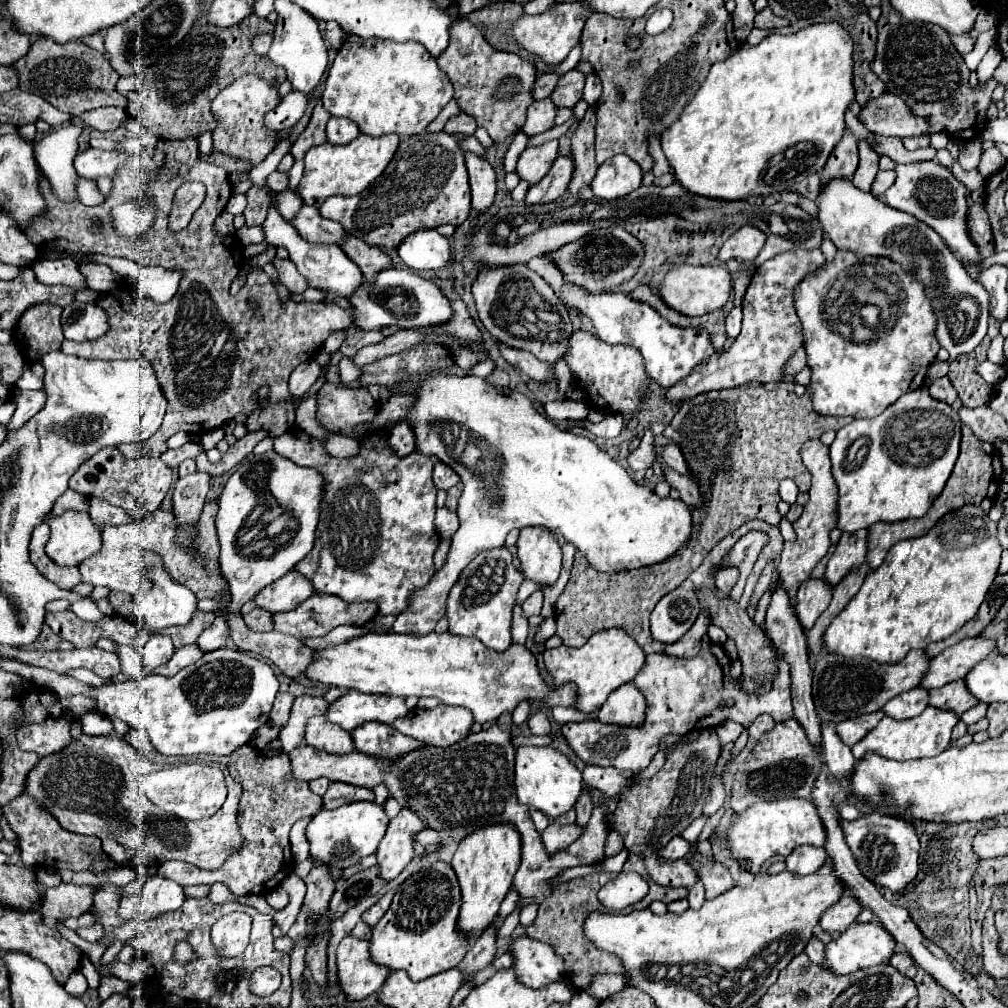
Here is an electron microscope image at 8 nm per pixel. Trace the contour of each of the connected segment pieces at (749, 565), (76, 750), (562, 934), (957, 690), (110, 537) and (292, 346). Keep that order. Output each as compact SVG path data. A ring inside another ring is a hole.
M749 531L747 535L743 535L735 545L733 549L725 555L723 559L723 567L725 565L737 565L737 569L741 571L741 577L737 581L737 585L731 589L729 593L729 599L731 601L739 601L741 599L741 593L743 593L743 587L745 587L745 581L761 553L761 549L765 547L765 543L769 541L769 535L763 533L763 531Z
M81 735L79 739L75 739L69 747L65 747L61 753L55 753L55 755L49 755L49 757L43 757L39 759L39 763L35 765L35 769L29 773L29 779L27 779L27 793L33 795L35 799L39 799L55 817L57 821L61 821L61 825L73 833L81 833L81 835L95 835L95 837L101 837L103 841L103 851L113 857L121 867L129 867L129 869L135 869L139 865L151 865L151 867L159 867L161 863L165 861L171 861L171 859L179 859L179 861L187 861L187 863L193 863L201 869L219 869L233 853L237 853L243 845L243 835L237 827L237 805L239 805L239 799L241 799L241 785L237 785L227 767L221 765L221 771L225 775L225 781L227 781L227 801L223 803L223 807L213 815L213 817L205 817L205 819L199 819L199 821L185 821L185 819L179 819L179 817L173 817L165 811L161 811L157 805L153 805L145 793L139 789L141 781L139 777L145 777L149 775L151 767L155 771L159 771L159 765L155 763L149 763L137 749L133 749L125 739L119 739L115 735L109 735L109 737L91 737L91 735ZM123 827L131 829L131 827L139 827L143 833L145 833L145 839L147 843L153 841L153 853L141 853L141 851L133 851L133 849L127 849L125 845L121 845L117 839L115 839L115 833L121 831Z
M599 871L599 873L587 875L587 877L579 877L579 879L557 885L551 891L551 895L539 905L539 913L537 913L535 923L527 927L529 937L533 937L537 941L543 941L543 943L549 943L555 949L555 953L565 963L567 981L571 981L571 985L577 987L577 989L585 989L593 973L623 973L625 971L619 959L615 959L611 953L597 951L591 945L591 941L587 941L585 935L583 935L583 921L585 921L585 917L589 913L593 913L593 911L611 911L611 909L605 909L599 903L597 893L605 883L613 881L615 877L617 877L615 873Z
M963 679L929 691L929 705L941 707L941 709L951 709L957 715L963 715L967 709L975 707L977 703L979 703L979 699L973 697L973 693L969 693Z
M217 499L205 503L201 517L197 521L197 545L191 553L189 549L175 545L175 513L173 509L157 509L149 517L141 521L133 521L129 525L117 525L103 531L103 547L97 555L89 557L79 565L83 581L91 585L105 585L115 591L123 591L127 595L141 595L151 589L151 579L145 575L145 551L155 551L165 565L165 571L173 581L191 589L197 599L221 599L229 593L229 583L221 575L219 565L219 541L215 531L215 515L217 515Z
M187 137L183 141L171 141L163 145L167 145L165 167L149 187L149 193L157 203L157 223L139 239L121 239L113 233L111 225L107 225L111 207L129 201L133 195L131 161L113 179L115 187L111 195L101 205L94 207L84 206L79 201L64 204L52 193L50 182L40 172L39 190L45 199L45 215L37 217L37 221L33 221L33 225L25 231L27 239L39 249L43 257L68 257L77 261L78 255L93 255L95 262L105 263L121 277L118 288L101 299L101 307L109 315L107 335L81 343L65 339L61 349L65 353L87 359L126 360L145 357L151 361L157 381L167 397L169 409L157 433L149 441L143 441L143 448L137 453L155 458L167 450L167 439L174 433L183 431L201 435L231 421L237 413L249 415L257 407L253 393L263 385L271 387L269 399L291 399L287 389L291 371L299 363L311 359L329 333L347 328L352 320L351 315L337 303L291 303L291 297L289 301L281 301L277 293L273 299L267 295L267 287L273 289L273 283L263 275L261 267L251 271L251 277L239 295L231 295L229 283L241 269L243 245L237 235L221 235L213 229L217 215L223 213L225 203L233 193L227 181L227 171L197 159L199 137ZM185 181L201 181L207 187L207 195L201 207L195 211L189 227L185 227L185 231L171 233L168 219L173 195ZM95 221L103 223L101 233L91 231ZM133 261L137 261L141 267L157 265L163 269L183 271L177 295L167 305L152 305L159 303L146 298L145 291L135 287L141 267Z

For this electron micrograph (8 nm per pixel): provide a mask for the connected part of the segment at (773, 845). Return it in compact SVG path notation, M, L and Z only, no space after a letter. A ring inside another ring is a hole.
M785 799L785 801L763 801L751 805L745 813L731 823L727 831L727 841L731 845L733 859L751 859L751 873L757 875L765 859L773 855L789 855L799 845L823 847L827 841L825 825L821 825L819 811L809 799Z

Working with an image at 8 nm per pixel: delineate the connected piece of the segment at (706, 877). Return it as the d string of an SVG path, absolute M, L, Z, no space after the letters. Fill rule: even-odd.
M697 853L693 855L693 867L699 871L703 885L705 885L705 897L717 897L721 893L725 893L727 889L731 889L735 885L735 881L731 879L729 871L721 865L721 863L709 863L703 859L703 865L699 865L699 857Z

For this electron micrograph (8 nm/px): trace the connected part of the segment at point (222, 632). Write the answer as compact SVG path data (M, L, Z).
M219 615L215 617L215 621L211 623L209 629L205 629L201 633L201 637L197 639L197 645L203 649L203 651L213 651L213 649L219 649L225 645L229 637L229 623L227 623L227 617Z

